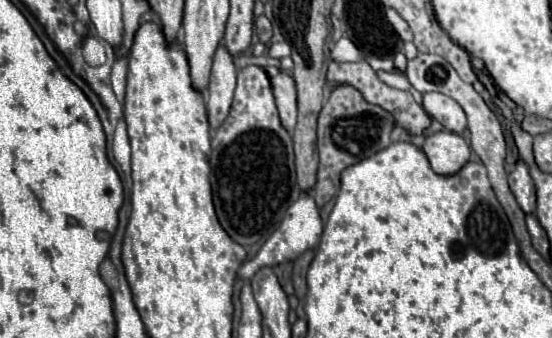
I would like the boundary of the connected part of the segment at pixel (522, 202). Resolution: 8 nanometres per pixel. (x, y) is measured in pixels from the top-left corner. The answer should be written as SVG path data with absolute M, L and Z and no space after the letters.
M522 159L516 161L514 171L508 175L508 183L510 183L510 191L514 193L522 211L532 213L536 209L536 189L534 189L532 177L528 173L528 165Z

